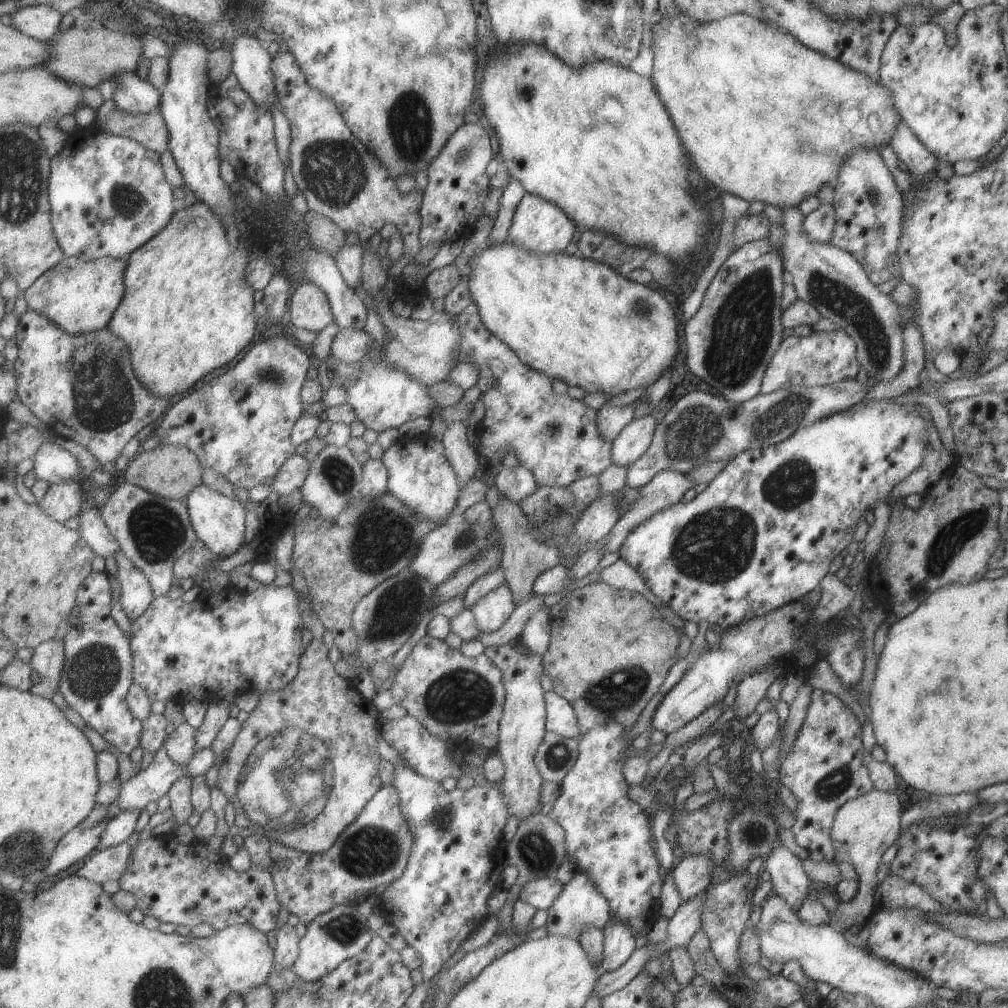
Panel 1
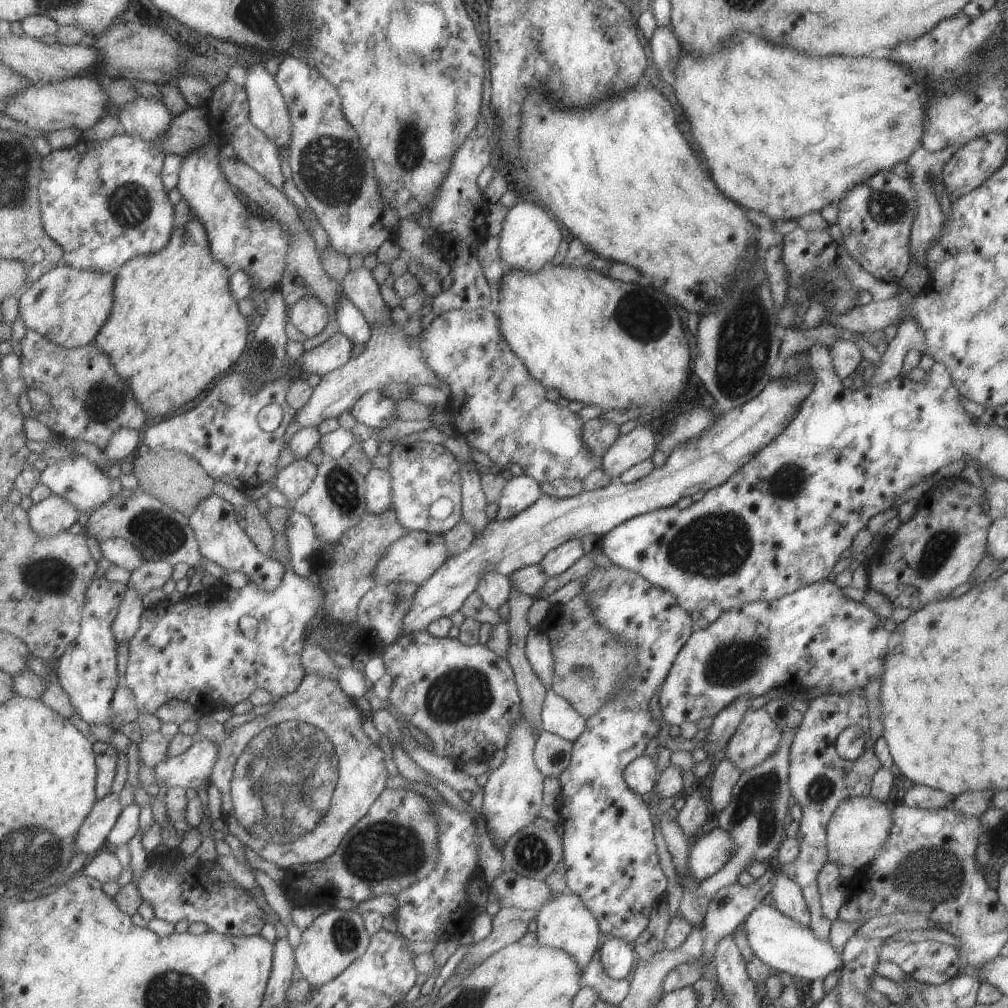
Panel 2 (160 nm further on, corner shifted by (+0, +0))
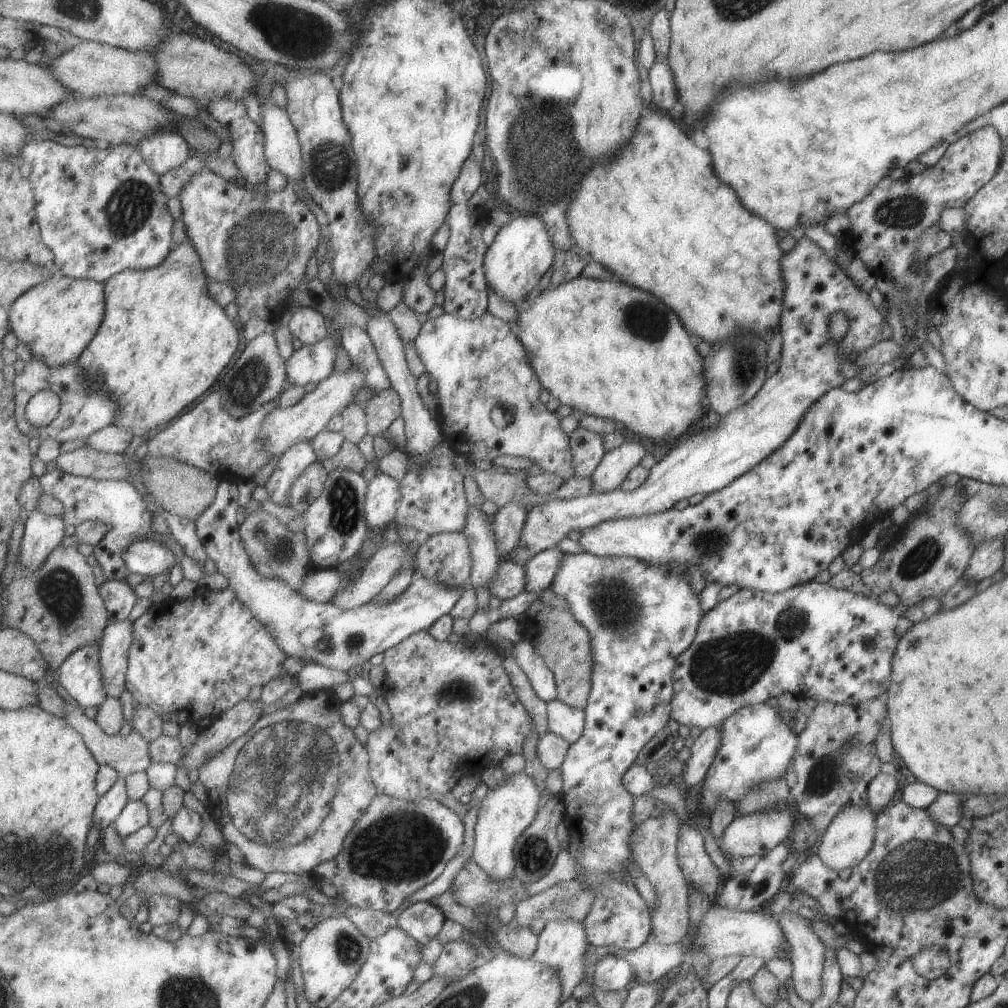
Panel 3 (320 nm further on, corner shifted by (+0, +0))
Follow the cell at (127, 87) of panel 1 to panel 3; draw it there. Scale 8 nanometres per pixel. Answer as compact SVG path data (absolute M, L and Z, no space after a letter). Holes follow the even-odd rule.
M157 131L139 146L146 163L159 175L179 168L191 156L187 140L179 131Z

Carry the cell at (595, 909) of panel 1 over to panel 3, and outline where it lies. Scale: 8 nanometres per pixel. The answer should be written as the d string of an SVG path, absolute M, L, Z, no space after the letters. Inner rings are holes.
M565 919L548 920L539 936L538 949L533 957L536 961L545 963L545 966L553 969L560 977L560 1002L562 1003L571 997L573 987L583 980L584 952L589 942L581 922Z

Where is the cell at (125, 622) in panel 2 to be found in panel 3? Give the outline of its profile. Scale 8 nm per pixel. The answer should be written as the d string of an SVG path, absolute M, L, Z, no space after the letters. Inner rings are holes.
M129 620L109 623L100 646L102 675L108 698L121 698L127 690L128 652L133 641L134 626Z

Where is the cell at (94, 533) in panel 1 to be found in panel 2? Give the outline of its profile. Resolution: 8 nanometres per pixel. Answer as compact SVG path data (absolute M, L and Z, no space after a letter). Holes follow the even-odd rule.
M115 537L98 543L103 556L107 560L129 570L129 572L139 568L146 560L140 548L137 548L135 544L127 539Z

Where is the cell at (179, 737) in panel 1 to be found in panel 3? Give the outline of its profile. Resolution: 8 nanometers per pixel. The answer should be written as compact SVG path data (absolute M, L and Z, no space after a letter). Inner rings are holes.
M68 705L65 719L84 736L85 742L88 744L88 747L92 749L97 762L100 765L112 766L119 772L121 778L127 778L127 776L133 773L146 771L154 762L150 757L151 742L135 730L132 730L127 736L123 736L120 733L115 736L109 736L99 724L97 724L97 721L91 720L91 718L85 716L85 712L83 712L83 707L81 705L78 705L77 708Z

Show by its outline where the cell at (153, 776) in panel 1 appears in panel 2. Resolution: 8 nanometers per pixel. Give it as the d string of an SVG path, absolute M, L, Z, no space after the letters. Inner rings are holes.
M204 737L183 754L160 762L155 768L155 781L157 786L203 791L203 786L212 778L218 760L219 746Z

